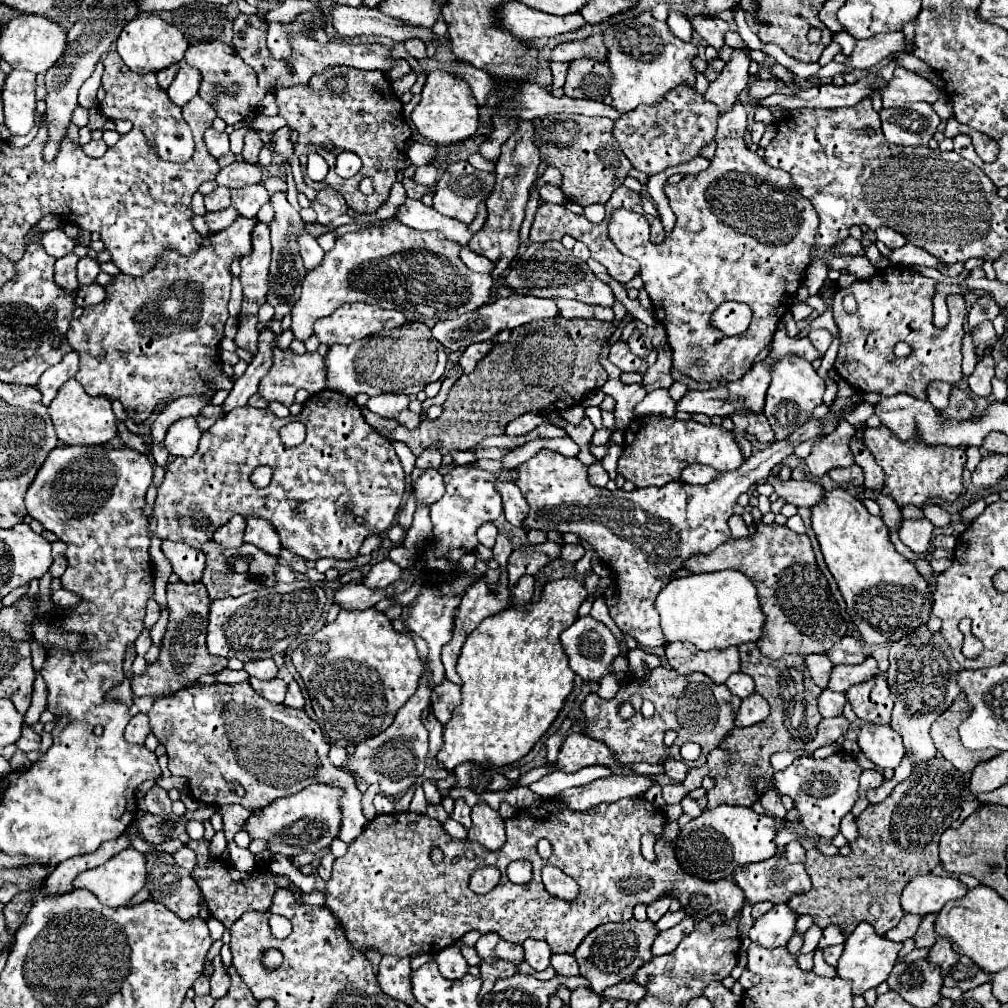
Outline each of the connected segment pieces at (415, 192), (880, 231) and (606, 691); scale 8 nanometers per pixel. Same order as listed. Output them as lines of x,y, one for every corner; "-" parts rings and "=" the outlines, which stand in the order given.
403,179
403,187
405,187
405,191
407,191
407,197
411,197
411,199
421,199
425,193
433,193
433,187
417,185
417,183
413,183
411,179
=
877,227
875,233
877,233
877,239
883,241
889,249
897,249
897,247
903,247
907,243
907,239
903,235
899,235
897,231
893,231
889,227
=
615,674
605,675
601,680
600,688
597,694
605,700
612,699
619,689
619,684
616,681

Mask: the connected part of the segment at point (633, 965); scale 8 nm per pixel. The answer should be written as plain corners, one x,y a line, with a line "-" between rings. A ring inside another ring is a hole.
631,919
629,923
609,923
597,927
575,951
581,975
591,983
591,989
601,995
603,989
621,983
623,979
631,977
641,965
651,961
651,943
655,941
657,933
659,931
653,921
635,919

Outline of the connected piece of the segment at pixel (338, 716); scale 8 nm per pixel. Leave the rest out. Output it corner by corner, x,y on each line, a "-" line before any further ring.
375,607
365,611
339,611
333,623
325,625
315,635
311,635
311,639
301,641
293,649
291,661
309,691
317,723
321,725
325,735
331,741
349,743
359,743
371,735
385,731
393,723
403,703
407,703
407,699
417,691
419,677
423,673
423,661
417,655
413,639
405,633
395,631
391,621

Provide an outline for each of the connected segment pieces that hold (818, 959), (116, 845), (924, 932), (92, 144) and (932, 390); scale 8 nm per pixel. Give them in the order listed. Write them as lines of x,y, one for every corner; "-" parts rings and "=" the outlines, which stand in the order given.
816,948
813,958
813,971
821,977
835,977
837,975
836,969
833,966
828,965
823,957
823,951
=
125,835
113,839
113,841
105,841
95,853
89,853
89,855
81,855
81,857
71,857
63,863
59,863
55,867
55,871
47,877
47,883
43,887
43,895
49,895
49,897
55,897
55,895
63,895
63,893
69,893
73,887
73,879
75,875
87,871
87,869
93,869
93,867
99,867
103,865
105,861
109,861
113,855
117,855
119,851
131,847
129,845
129,839
=
931,913
931,915
925,915
923,919
921,919
921,925
919,925
919,929
917,929
917,933
915,933
915,947
917,949
923,949
923,947
933,947
935,945
935,941
937,941
937,935
935,935
935,929
933,929
933,925
935,925
935,913
=
93,139
93,141
89,141
87,145
83,145
83,151
89,155
89,157
103,157
105,155
105,151
107,151
107,145
105,145
105,141
103,139
=
931,381
929,387
927,387
927,399
933,407
937,409
943,409
947,407
949,403
949,391
951,391
951,385
949,383
943,383
943,381

